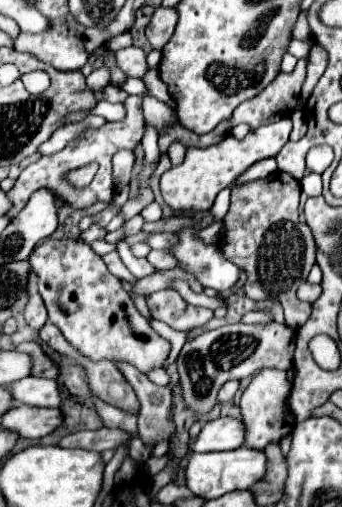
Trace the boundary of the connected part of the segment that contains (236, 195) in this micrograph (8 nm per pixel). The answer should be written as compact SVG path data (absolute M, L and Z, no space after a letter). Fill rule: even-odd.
M274 171L266 179L234 187L230 209L224 217L226 233L222 241L222 251L228 261L244 269L248 275L244 285L246 297L252 301L286 299L288 303L282 303L282 307L290 327L300 327L310 317L310 309L294 309L296 305L292 305L290 299L316 263L316 241L310 227L298 221L298 201L300 183L282 171Z

